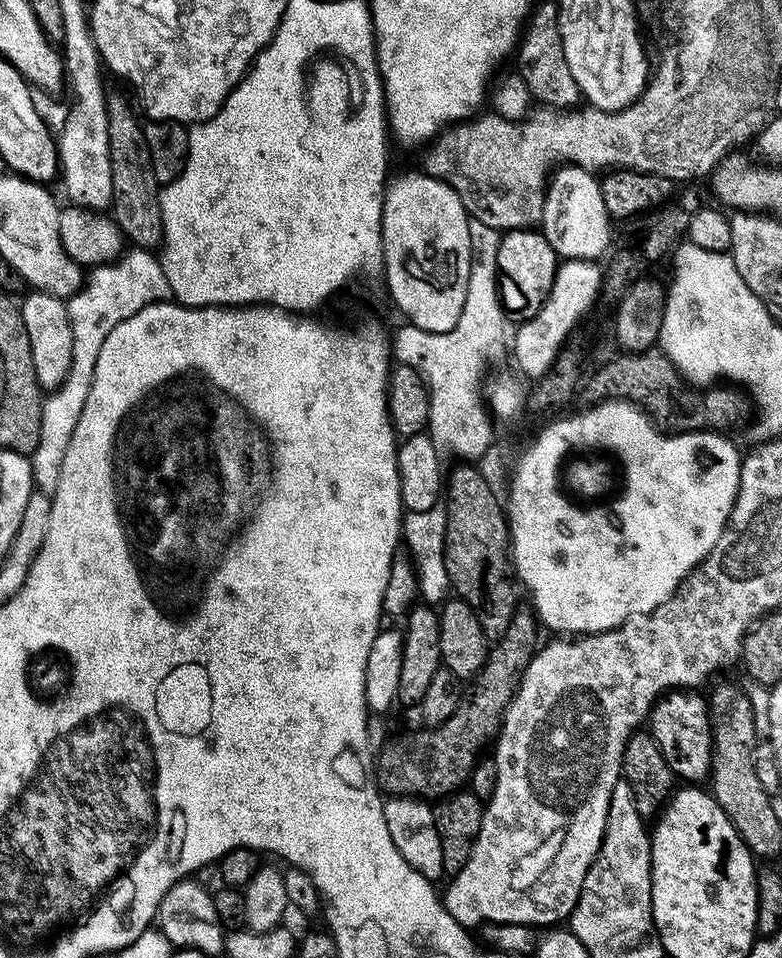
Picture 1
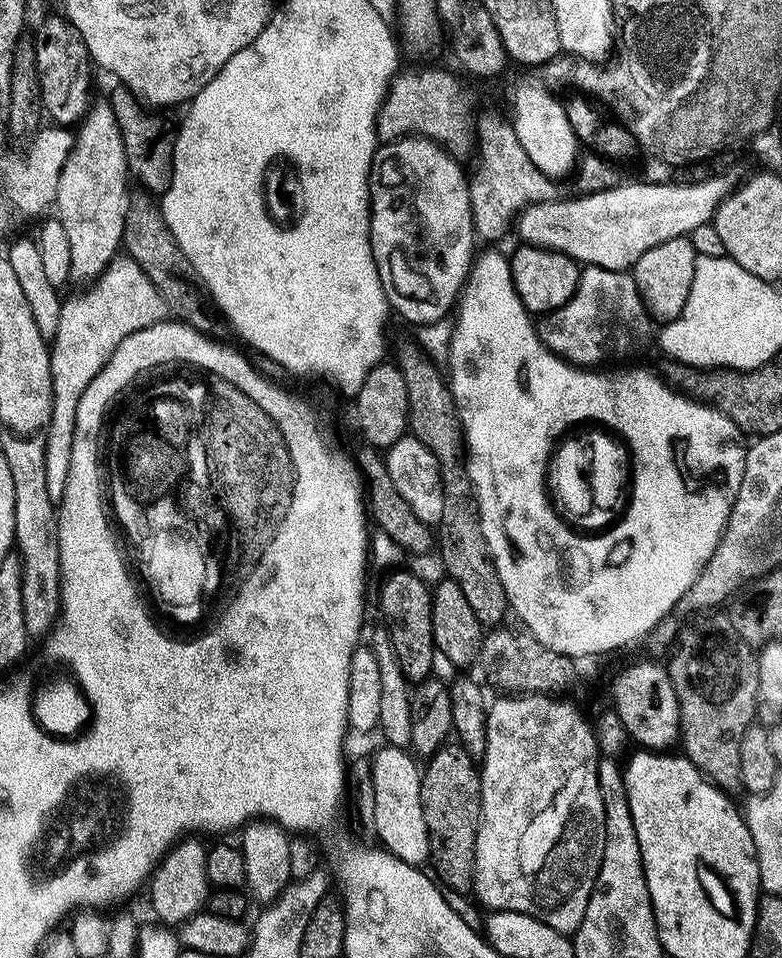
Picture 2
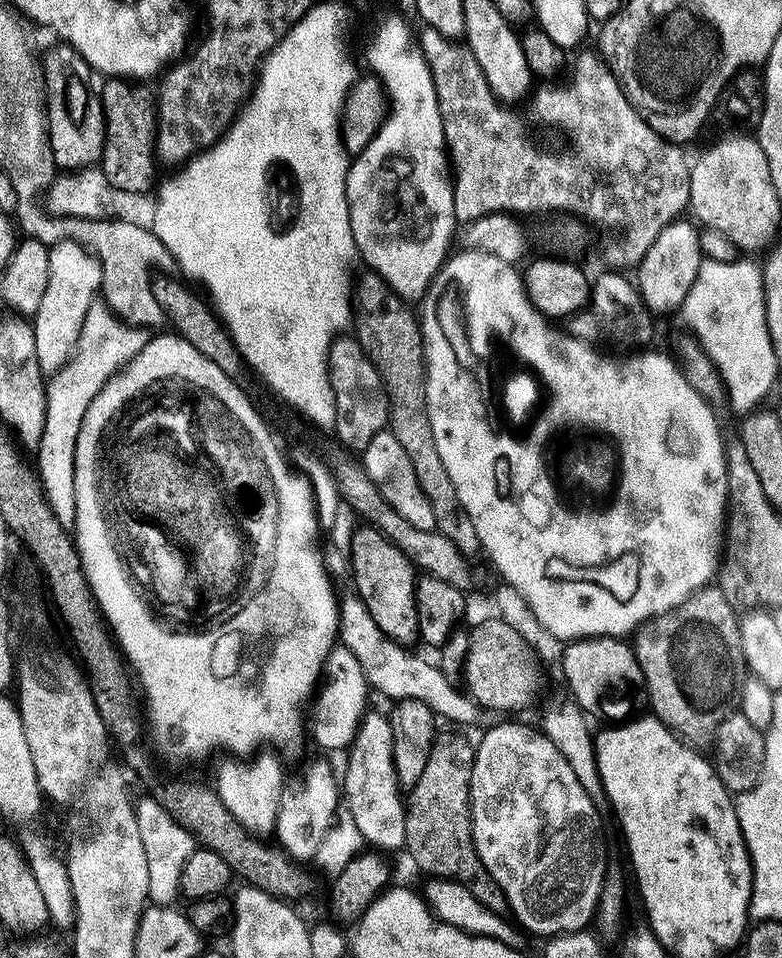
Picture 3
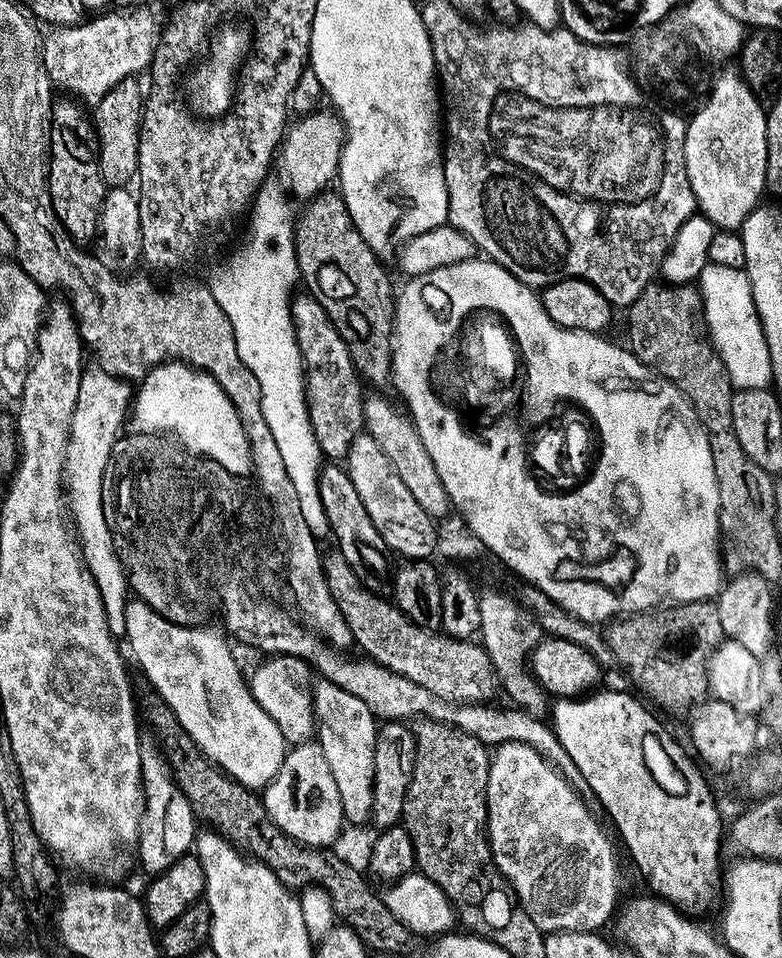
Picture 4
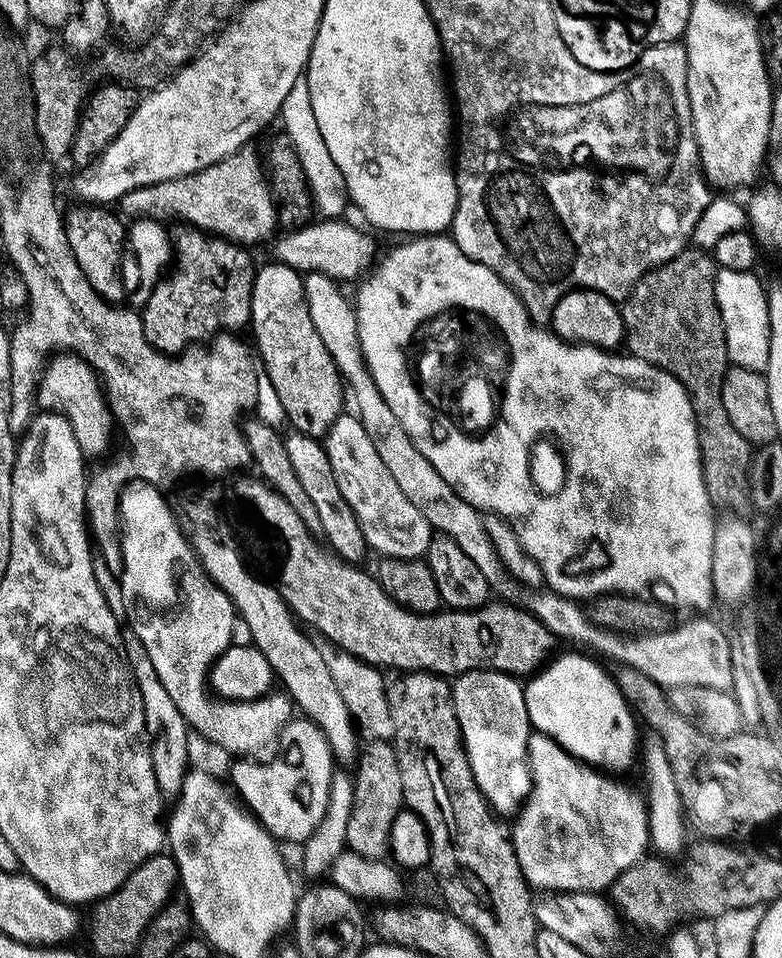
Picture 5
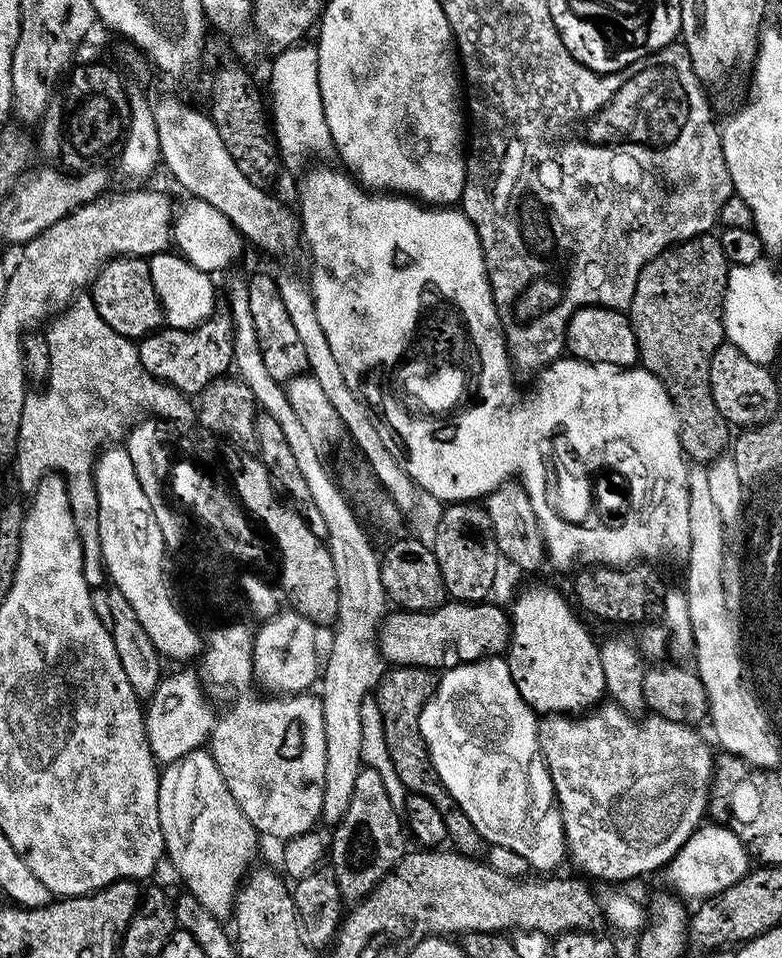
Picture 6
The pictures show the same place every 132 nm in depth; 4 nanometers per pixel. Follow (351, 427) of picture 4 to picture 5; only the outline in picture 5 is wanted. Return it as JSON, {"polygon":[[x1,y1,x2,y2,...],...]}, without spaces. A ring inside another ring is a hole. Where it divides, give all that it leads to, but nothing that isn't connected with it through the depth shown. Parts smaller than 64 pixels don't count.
{"polygon":[[261,263,257,267,252,287,250,329,252,328,252,336,256,339,254,348,258,353,263,375,270,378,274,390,282,402,285,421,289,425,292,423,291,427,295,431,307,436,323,438,328,435,333,422,345,411,346,385,330,350,326,350,326,342,322,342,322,337,318,335,314,321,310,319,310,310,304,293,304,276,286,264,271,263,264,265]]}

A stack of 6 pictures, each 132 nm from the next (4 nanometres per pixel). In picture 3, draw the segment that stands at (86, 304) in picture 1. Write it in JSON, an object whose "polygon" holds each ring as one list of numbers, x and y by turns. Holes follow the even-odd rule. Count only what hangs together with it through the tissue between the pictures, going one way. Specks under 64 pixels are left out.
{"polygon":[[93,302,90,310,86,310,86,318,82,322,82,330,78,338,76,352,69,360,68,364,62,370,51,373,50,379,46,384,46,426,42,430,40,444,34,449,34,467,40,473,40,481,44,487,46,498,58,518,65,526,75,525,76,522,76,494,74,480,74,452,78,442,78,430,82,426,82,418,86,418,86,410,90,402,94,402,94,394,106,386,110,377,115,376,125,363,132,359,136,353,142,350,146,342,137,327,129,326,112,311,107,303]]}

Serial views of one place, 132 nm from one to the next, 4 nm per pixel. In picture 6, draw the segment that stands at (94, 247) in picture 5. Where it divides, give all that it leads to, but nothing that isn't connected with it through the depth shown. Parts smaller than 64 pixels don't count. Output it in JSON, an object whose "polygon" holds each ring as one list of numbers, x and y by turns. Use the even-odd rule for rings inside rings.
{"polygon":[[113,256,92,277,91,292,91,307,96,308,102,322,106,322,106,326,118,334,137,338,136,336,144,336,162,324,161,306,150,278,147,259,139,256]]}

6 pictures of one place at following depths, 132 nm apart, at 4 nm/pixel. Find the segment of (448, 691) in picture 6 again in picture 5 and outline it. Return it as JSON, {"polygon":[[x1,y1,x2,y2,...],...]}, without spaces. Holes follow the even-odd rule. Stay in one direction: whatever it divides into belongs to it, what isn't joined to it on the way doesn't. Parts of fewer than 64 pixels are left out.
{"polygon":[[464,672,452,684,452,705,470,770,488,805,497,814,519,813,532,792,532,771,528,769,530,725,521,681,505,672]]}

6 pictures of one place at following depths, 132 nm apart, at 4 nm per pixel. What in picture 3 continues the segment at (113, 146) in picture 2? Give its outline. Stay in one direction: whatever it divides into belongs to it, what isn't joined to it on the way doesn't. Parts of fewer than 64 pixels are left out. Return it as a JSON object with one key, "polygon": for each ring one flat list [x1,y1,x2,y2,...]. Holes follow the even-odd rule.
{"polygon":[[71,238,59,240,48,248,48,276,42,281,44,292,39,293,38,310,31,321,34,346,38,346,38,366,45,374,62,370,75,354,86,310,97,299,96,291,99,288,101,291,103,280,104,270,99,259]]}

